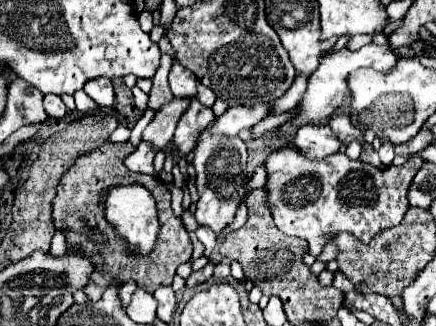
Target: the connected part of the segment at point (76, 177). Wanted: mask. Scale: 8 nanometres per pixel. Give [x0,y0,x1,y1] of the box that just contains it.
[52,142,192,302]

